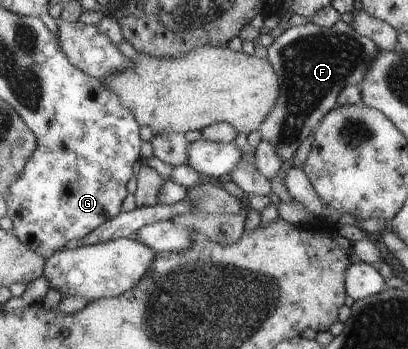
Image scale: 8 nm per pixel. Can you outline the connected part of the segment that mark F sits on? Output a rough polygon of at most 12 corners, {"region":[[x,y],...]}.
{"region":[[338,20],[266,48],[281,81],[258,127],[280,158],[358,85],[380,49]]}

